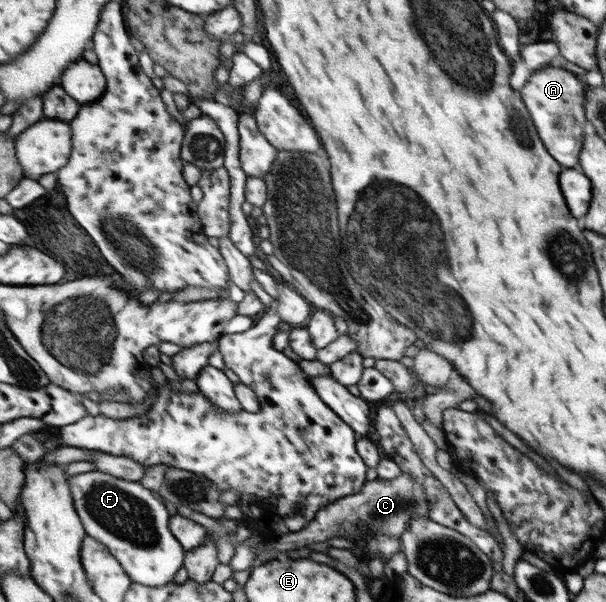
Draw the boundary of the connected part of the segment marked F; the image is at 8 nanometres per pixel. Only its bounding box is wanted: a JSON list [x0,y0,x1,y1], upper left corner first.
[70,471,185,586]

